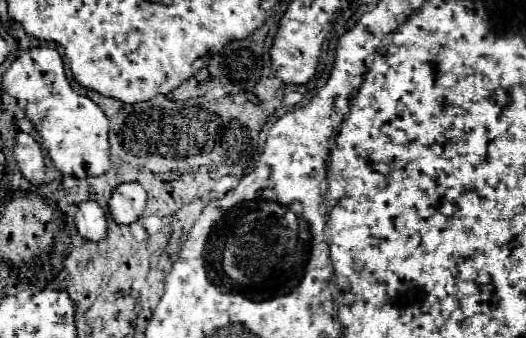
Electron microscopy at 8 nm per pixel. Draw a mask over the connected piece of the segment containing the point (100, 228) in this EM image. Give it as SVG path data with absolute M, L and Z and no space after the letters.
M83 201L75 213L75 225L81 237L89 241L101 241L105 237L105 213L95 201Z

